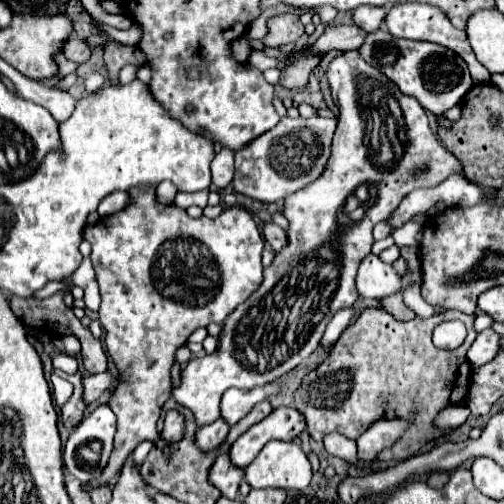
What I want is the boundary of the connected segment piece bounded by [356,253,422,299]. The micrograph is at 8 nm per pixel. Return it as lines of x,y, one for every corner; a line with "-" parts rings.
368,255
362,259
360,269
358,269
358,277
356,277
356,285
358,285
358,293
366,299
382,299
388,297
396,291
406,289
408,283
420,283
422,275
420,271
414,273
404,273
402,277
394,271
392,265
384,263
380,257
376,255

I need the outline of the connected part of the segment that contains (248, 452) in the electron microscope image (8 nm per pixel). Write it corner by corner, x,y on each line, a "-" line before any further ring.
284,405
276,407
266,419
252,425
244,435
240,435
234,441
230,449
230,459
238,467
248,467
268,441
272,439
292,441
304,429
306,429
306,421
302,413
298,413
298,409

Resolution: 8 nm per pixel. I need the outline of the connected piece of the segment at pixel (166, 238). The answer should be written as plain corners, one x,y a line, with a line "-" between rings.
156,185
130,189
130,205
126,205
126,209
120,209
110,217
102,217
96,225
86,227
82,233
82,237
92,245
92,265
96,269
102,295
98,315
106,333
106,351
118,369
118,385
108,397
108,405
114,409
118,419
114,451
102,475
96,481
90,481
90,485
106,485
114,475
120,473
126,457
136,449
138,443
146,439
158,439
156,421
172,391
170,367
176,361
176,349
182,347
196,329
208,327
208,323
222,323
262,283
260,255
264,249
264,239
248,209
234,205
226,207
216,219
192,219
174,203
158,205
158,201
154,201
154,189

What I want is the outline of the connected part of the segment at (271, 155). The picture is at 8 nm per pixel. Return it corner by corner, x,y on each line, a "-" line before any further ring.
280,119
274,129
266,131
262,137
254,139
250,145
236,153
236,175
232,181
236,193
264,203
274,203
316,181
330,157
334,129
336,119

